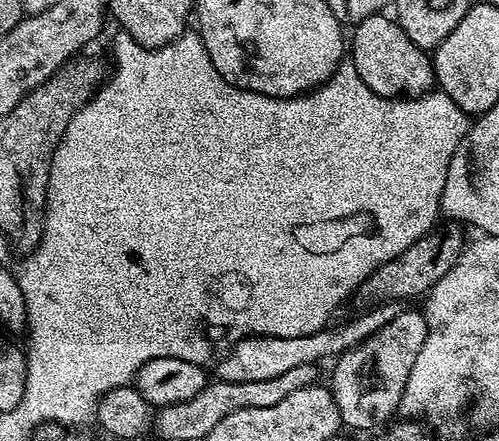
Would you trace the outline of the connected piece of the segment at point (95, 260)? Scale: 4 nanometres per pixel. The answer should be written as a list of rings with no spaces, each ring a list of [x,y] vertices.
[[[120,31],[117,34],[116,42],[113,43],[112,41],[110,45],[110,53],[112,51],[112,61],[116,64],[116,70],[113,73],[111,70],[110,76],[105,80],[96,96],[91,97],[73,115],[70,119],[70,127],[66,127],[66,131],[54,151],[52,166],[50,167],[50,179],[48,180],[48,204],[44,215],[44,234],[36,248],[25,256],[28,258],[21,263],[20,271],[18,270],[18,280],[22,295],[25,297],[26,315],[28,316],[26,322],[26,334],[28,333],[26,383],[46,383],[44,387],[38,385],[36,391],[50,389],[52,397],[64,397],[58,403],[80,403],[80,401],[100,403],[108,392],[114,391],[115,388],[127,386],[135,378],[136,373],[142,367],[142,363],[146,363],[150,359],[158,359],[159,357],[186,359],[195,365],[207,366],[213,358],[231,349],[244,337],[257,335],[261,337],[309,337],[317,333],[319,329],[325,328],[331,322],[328,320],[331,319],[332,312],[347,297],[349,300],[355,294],[357,287],[375,269],[382,267],[382,263],[402,255],[402,251],[406,251],[406,247],[410,247],[410,243],[414,243],[426,236],[427,233],[432,232],[437,224],[436,217],[441,216],[440,196],[442,189],[446,187],[446,171],[450,167],[450,159],[454,155],[458,143],[462,143],[462,139],[468,134],[470,124],[470,114],[462,111],[462,107],[458,107],[458,103],[454,103],[454,99],[450,99],[450,95],[439,91],[433,91],[424,97],[415,99],[383,97],[370,91],[370,87],[366,87],[366,83],[362,83],[362,75],[358,75],[358,71],[348,59],[341,60],[339,67],[332,72],[332,76],[323,85],[299,97],[271,97],[270,95],[255,93],[249,89],[239,89],[226,83],[226,79],[222,79],[222,75],[218,75],[218,67],[214,67],[214,63],[210,63],[210,55],[206,55],[206,47],[202,43],[199,32],[186,31],[178,39],[174,39],[157,49],[142,47],[129,33]]]

